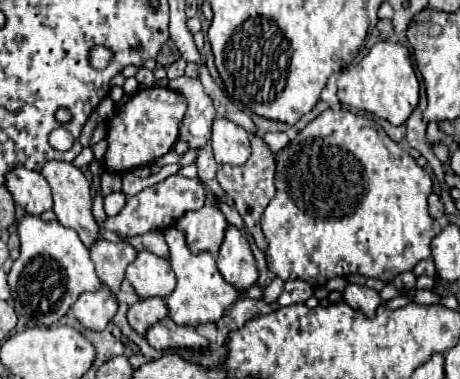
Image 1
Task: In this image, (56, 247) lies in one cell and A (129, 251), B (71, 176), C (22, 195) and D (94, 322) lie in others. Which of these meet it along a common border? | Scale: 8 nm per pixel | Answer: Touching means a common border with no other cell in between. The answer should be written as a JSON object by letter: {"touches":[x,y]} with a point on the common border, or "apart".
{"A":{"touches":[94,267]},"B":{"touches":[74,230]},"C":{"touches":[32,214]},"D":{"touches":[84,293]}}

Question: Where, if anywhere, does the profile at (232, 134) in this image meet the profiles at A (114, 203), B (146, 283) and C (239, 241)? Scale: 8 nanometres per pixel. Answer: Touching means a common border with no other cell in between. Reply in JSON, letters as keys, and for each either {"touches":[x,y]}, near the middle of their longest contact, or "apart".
{"A":"apart","B":"apart","C":"apart"}

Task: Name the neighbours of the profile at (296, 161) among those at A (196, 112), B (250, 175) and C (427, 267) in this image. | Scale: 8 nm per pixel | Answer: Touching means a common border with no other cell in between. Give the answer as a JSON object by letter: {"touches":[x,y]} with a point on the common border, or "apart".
{"A":"apart","B":{"touches":[268,204]},"C":{"touches":[420,261]}}

